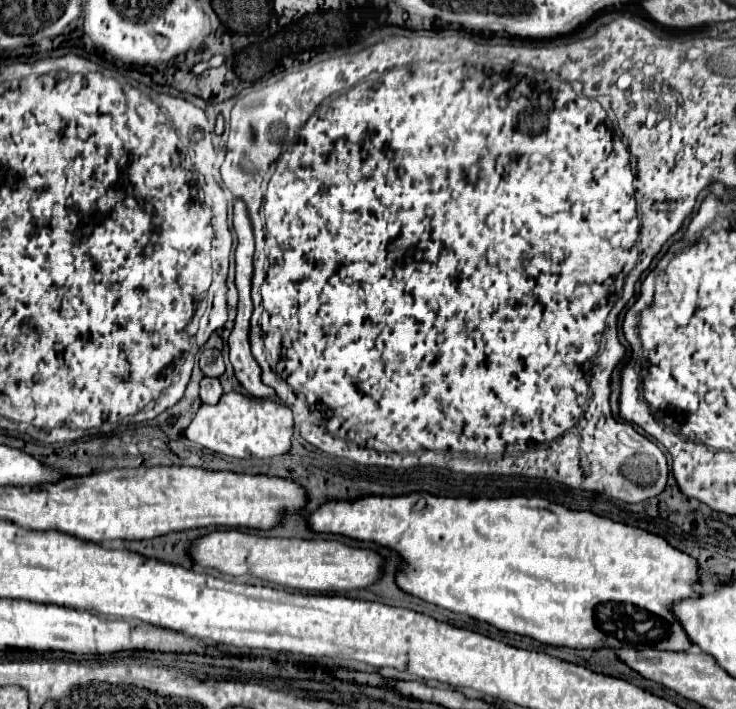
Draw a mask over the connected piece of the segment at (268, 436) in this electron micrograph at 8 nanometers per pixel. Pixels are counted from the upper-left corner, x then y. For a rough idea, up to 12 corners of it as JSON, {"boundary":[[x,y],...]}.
{"boundary":[[223,394],[185,434],[225,456],[289,452],[293,414],[271,398]]}

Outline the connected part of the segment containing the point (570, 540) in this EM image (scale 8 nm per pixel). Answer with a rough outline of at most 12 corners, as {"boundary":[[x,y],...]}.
{"boundary":[[537,496],[327,500],[395,584],[569,648],[691,646],[695,560]]}

